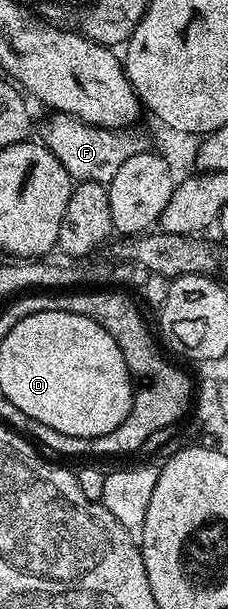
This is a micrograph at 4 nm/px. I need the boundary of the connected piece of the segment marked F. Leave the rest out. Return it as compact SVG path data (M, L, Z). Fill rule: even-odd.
M49 113L41 127L39 139L47 149L51 149L51 153L55 153L55 157L59 157L59 165L67 169L73 180L108 185L111 177L115 177L115 172L122 167L123 161L127 161L127 157L135 157L135 153L150 150L148 137L143 132L136 131L130 133L125 129L96 127L73 115ZM133 133L134 135L129 135Z

